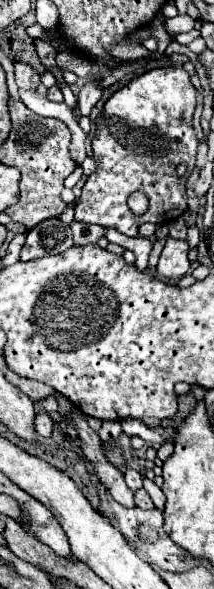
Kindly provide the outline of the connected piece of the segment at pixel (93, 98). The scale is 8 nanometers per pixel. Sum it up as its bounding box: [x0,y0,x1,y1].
[78,80,102,116]

